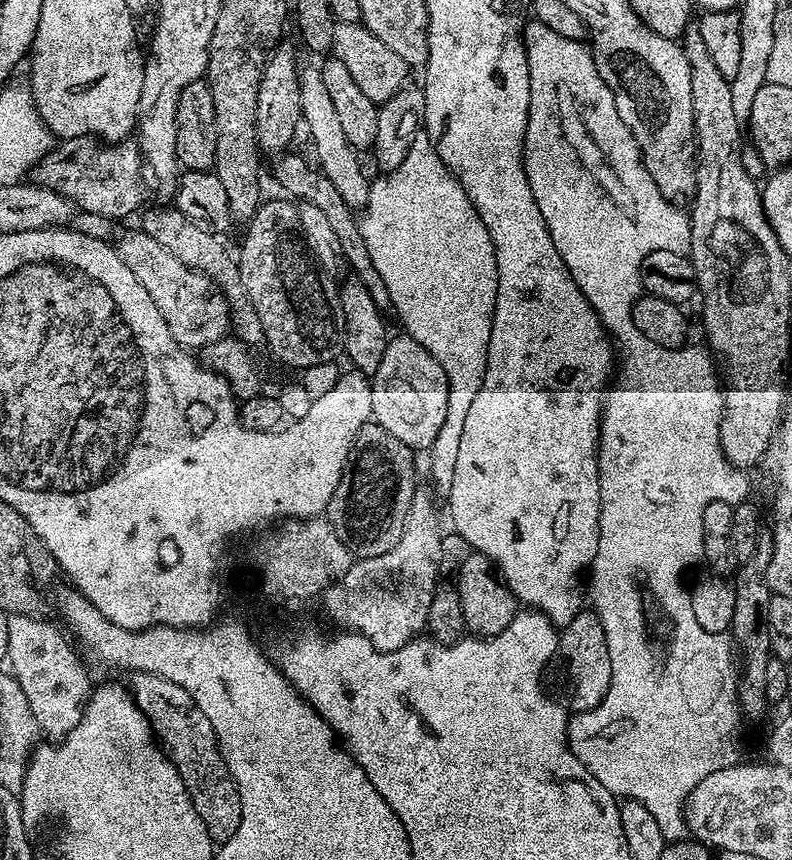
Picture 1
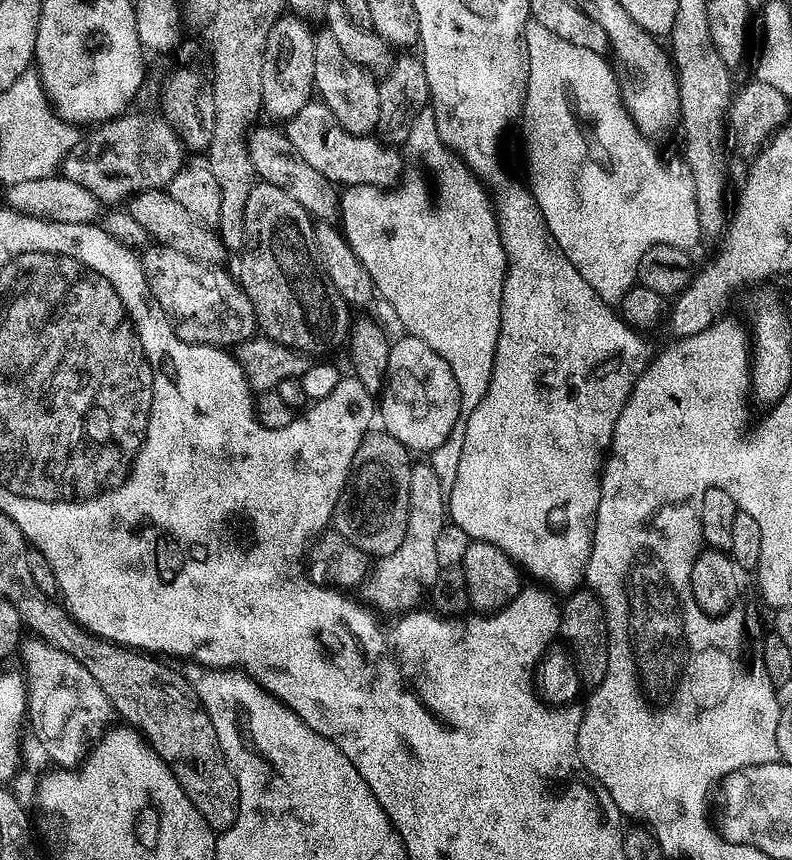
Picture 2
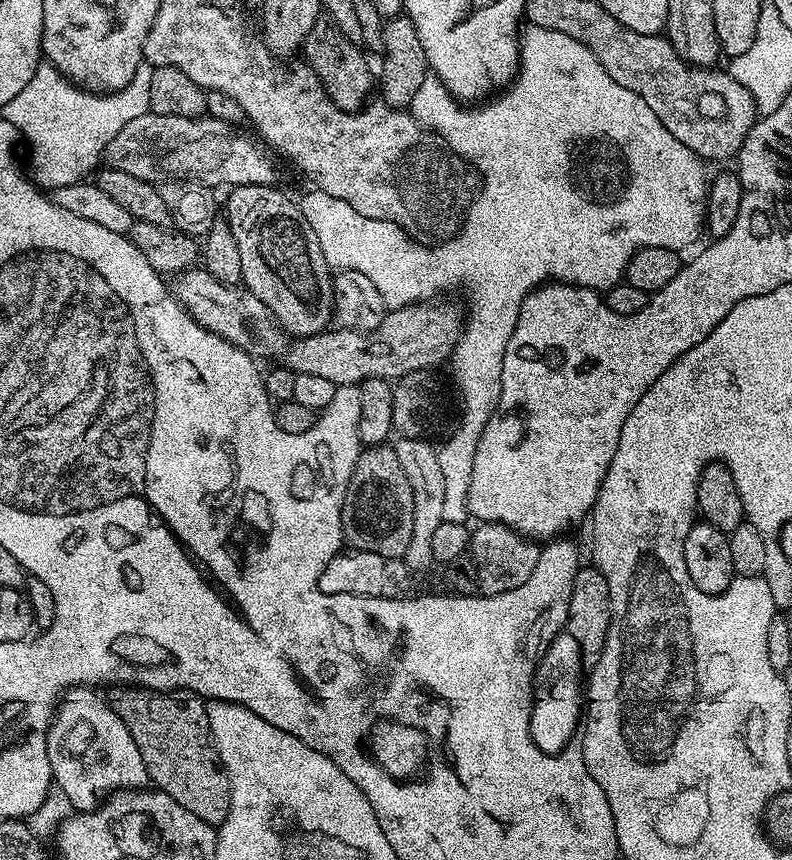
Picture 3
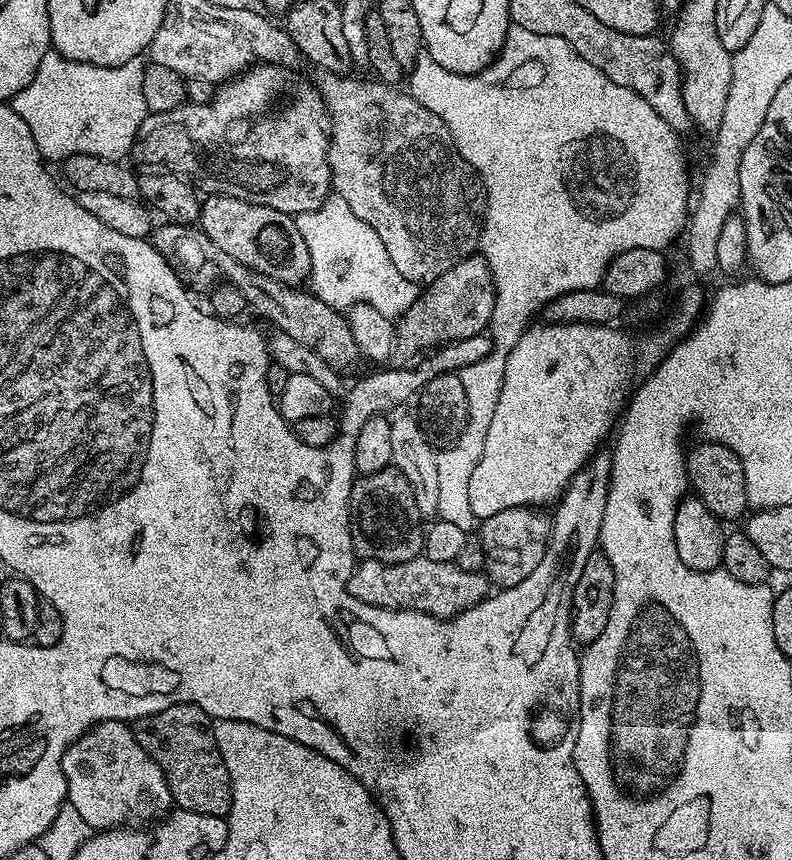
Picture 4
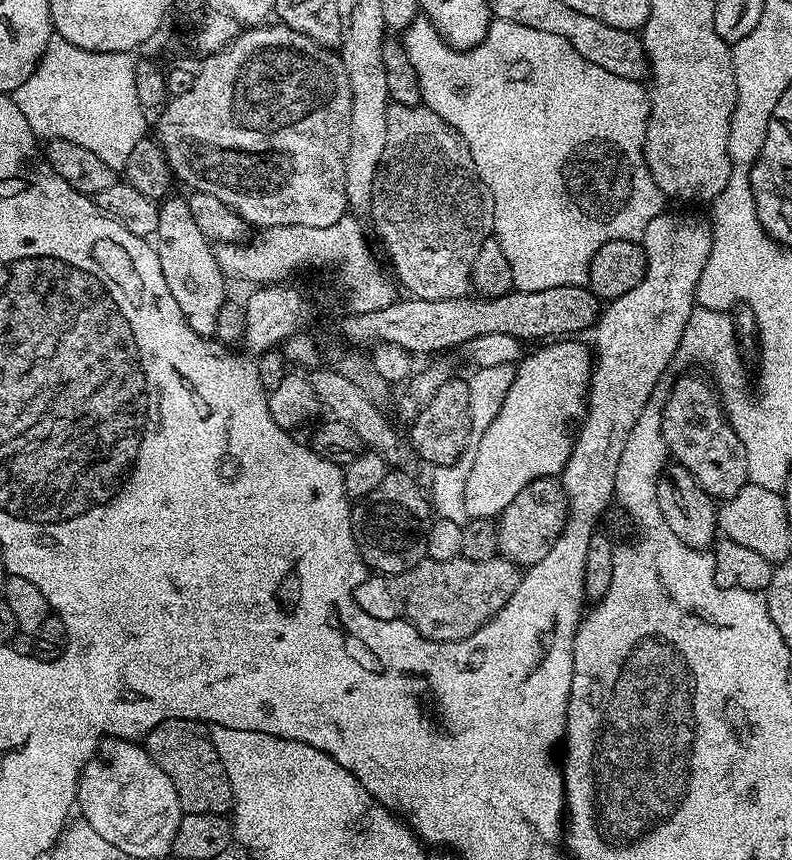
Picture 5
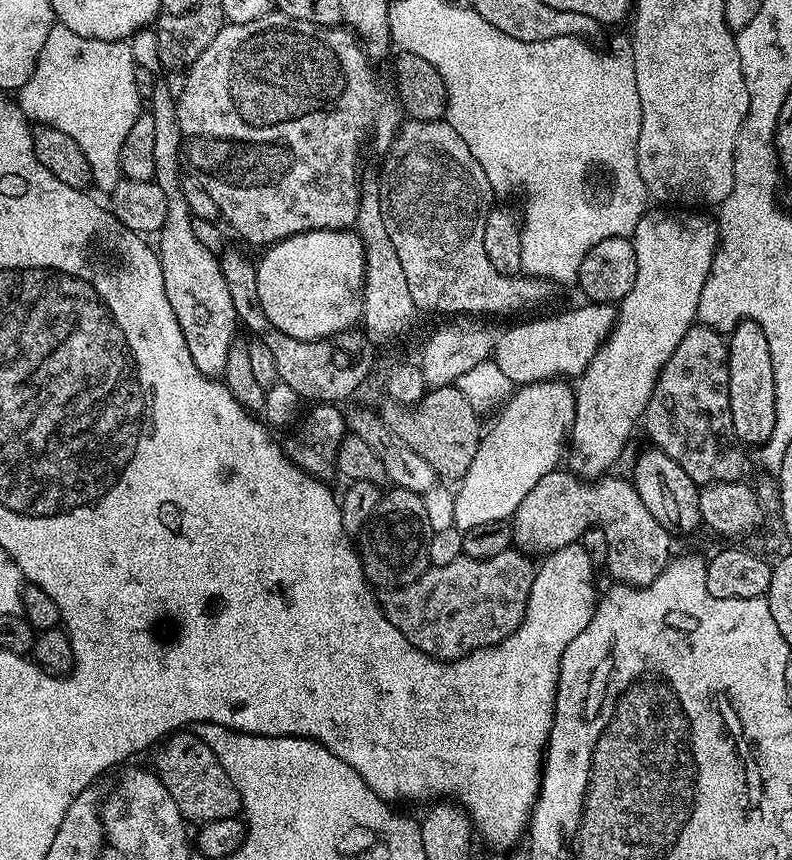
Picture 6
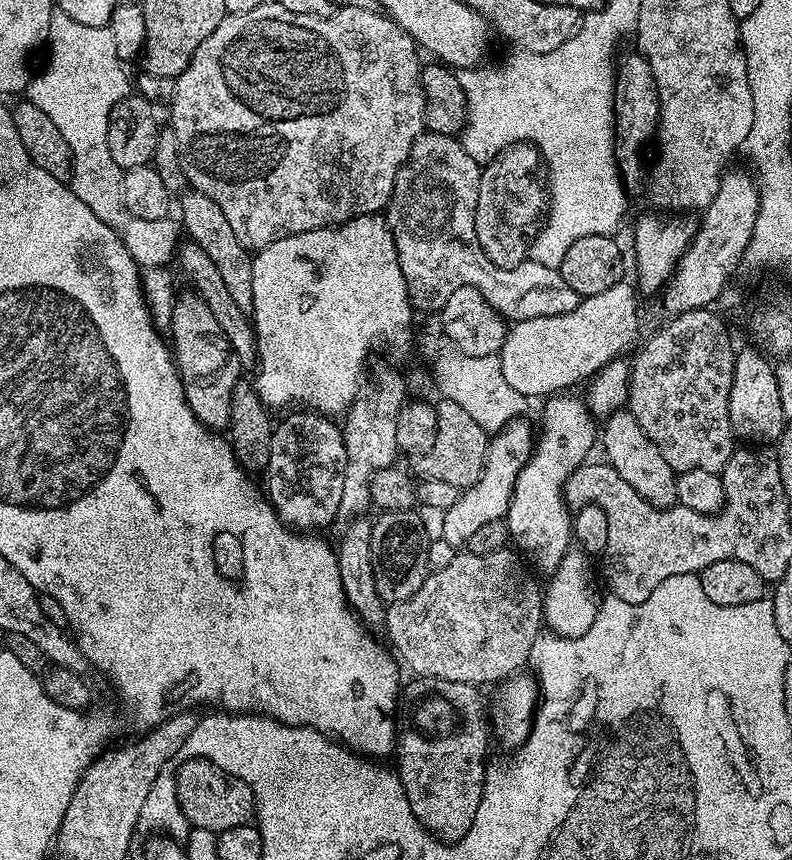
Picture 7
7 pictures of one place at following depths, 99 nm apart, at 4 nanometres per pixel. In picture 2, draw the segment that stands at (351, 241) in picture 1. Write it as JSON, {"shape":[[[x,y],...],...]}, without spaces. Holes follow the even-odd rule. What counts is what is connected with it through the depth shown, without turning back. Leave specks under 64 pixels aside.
{"shape":[[[251,125],[246,135],[248,157],[257,177],[263,183],[285,191],[294,202],[302,206],[315,219],[333,219],[339,207],[340,196],[337,187],[324,175],[319,174],[314,166],[306,162],[302,154],[294,149],[294,144],[290,142],[287,133],[281,129],[278,131],[270,126],[260,125]]]}

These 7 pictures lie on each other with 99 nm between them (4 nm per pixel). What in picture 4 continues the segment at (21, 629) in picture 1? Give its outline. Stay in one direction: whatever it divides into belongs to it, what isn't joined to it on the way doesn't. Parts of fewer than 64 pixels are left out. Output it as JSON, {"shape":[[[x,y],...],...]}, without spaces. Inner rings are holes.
{"shape":[[[123,720],[93,724],[64,751],[60,765],[66,778],[66,800],[82,814],[89,829],[140,826],[136,824],[144,824],[147,820],[156,822],[169,811],[168,807],[173,807],[170,786],[158,762],[142,750],[138,738]]]}

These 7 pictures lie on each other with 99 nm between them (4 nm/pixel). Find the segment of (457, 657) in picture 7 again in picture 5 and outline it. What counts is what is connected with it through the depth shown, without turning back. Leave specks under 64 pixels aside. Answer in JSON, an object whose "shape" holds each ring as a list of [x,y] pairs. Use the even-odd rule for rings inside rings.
{"shape":[[[499,554],[486,562],[474,562],[461,555],[449,561],[425,558],[410,570],[393,576],[369,574],[358,585],[354,595],[358,606],[366,610],[370,618],[404,620],[407,624],[414,625],[423,636],[431,640],[461,640],[477,632],[487,620],[494,618],[494,614],[498,614],[498,610],[502,610],[502,606],[506,606],[506,602],[510,602],[510,594],[518,590],[521,575],[521,569],[517,565]]]}

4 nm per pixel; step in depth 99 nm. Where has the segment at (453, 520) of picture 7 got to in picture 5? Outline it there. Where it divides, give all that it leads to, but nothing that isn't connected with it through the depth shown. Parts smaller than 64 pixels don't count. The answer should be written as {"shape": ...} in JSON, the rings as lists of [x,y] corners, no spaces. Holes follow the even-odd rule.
{"shape":[[[557,338],[551,342],[541,343],[532,353],[525,355],[523,359],[516,364],[516,377],[510,386],[510,391],[506,394],[506,402],[502,402],[502,410],[498,410],[498,418],[494,418],[494,422],[490,422],[490,426],[486,426],[486,430],[475,441],[474,444],[474,466],[470,466],[470,478],[466,478],[466,510],[469,517],[473,516],[490,516],[499,517],[501,512],[506,510],[506,506],[510,506],[510,502],[514,502],[514,498],[524,487],[530,482],[534,482],[543,476],[553,478],[559,477],[563,472],[566,462],[570,458],[570,450],[572,449],[572,441],[574,439],[574,426],[579,426],[584,421],[584,409],[588,399],[588,383],[592,377],[592,366],[594,363],[594,352],[591,347],[588,348],[583,344],[580,338]]]}

